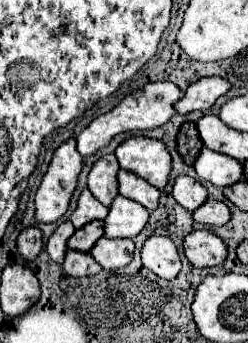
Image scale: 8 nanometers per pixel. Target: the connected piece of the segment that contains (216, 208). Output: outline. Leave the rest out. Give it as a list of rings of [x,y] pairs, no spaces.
[[[208,198],[198,210],[194,210],[194,220],[208,226],[224,226],[230,220],[230,210],[224,202],[216,202]]]

